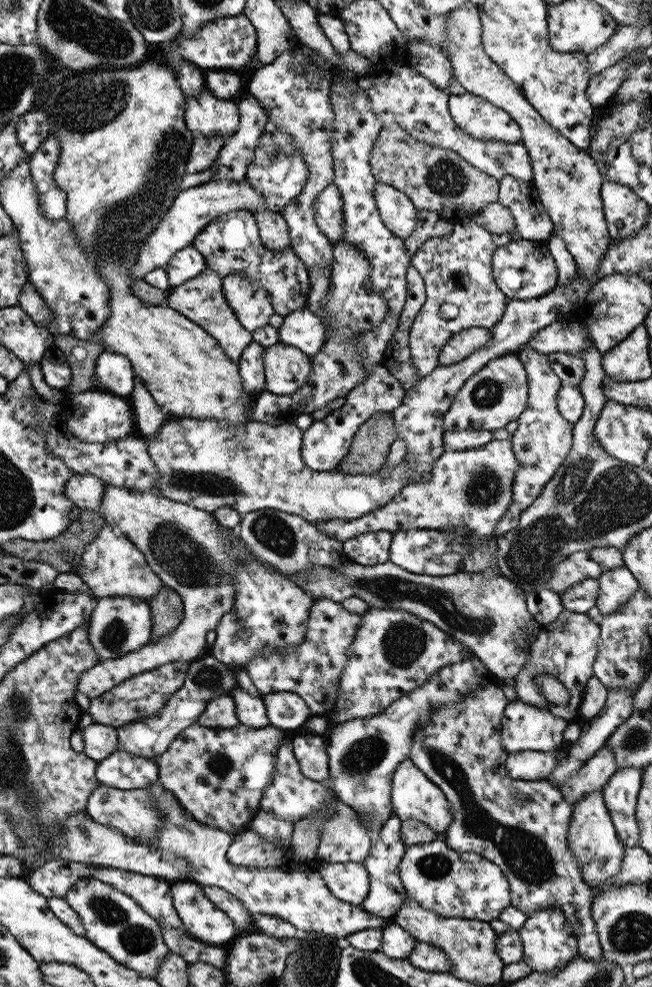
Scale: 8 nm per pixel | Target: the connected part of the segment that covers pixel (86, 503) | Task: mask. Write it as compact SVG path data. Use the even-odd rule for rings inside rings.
M76 474L69 478L65 494L77 507L77 510L100 510L105 491L105 482L91 474Z

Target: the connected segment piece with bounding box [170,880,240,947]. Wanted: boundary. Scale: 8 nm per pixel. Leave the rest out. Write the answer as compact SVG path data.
M192 880L171 882L171 897L173 907L179 914L187 934L198 940L213 946L223 946L231 944L240 936L235 930L235 923L232 922L230 915L215 905L204 894L203 886Z

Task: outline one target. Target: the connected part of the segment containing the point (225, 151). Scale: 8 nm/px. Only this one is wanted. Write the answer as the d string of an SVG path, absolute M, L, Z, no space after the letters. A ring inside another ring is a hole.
M246 92L237 101L239 106L239 127L236 134L227 138L225 145L219 150L214 168L216 172L211 180L245 179L248 165L255 155L255 148L264 134L268 117L263 106L255 96Z

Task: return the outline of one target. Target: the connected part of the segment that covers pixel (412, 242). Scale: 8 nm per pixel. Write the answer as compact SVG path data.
M418 210L416 229L412 231L408 239L403 240L410 258L414 258L418 248L428 239L451 234L454 227L452 222L445 220L438 212Z

